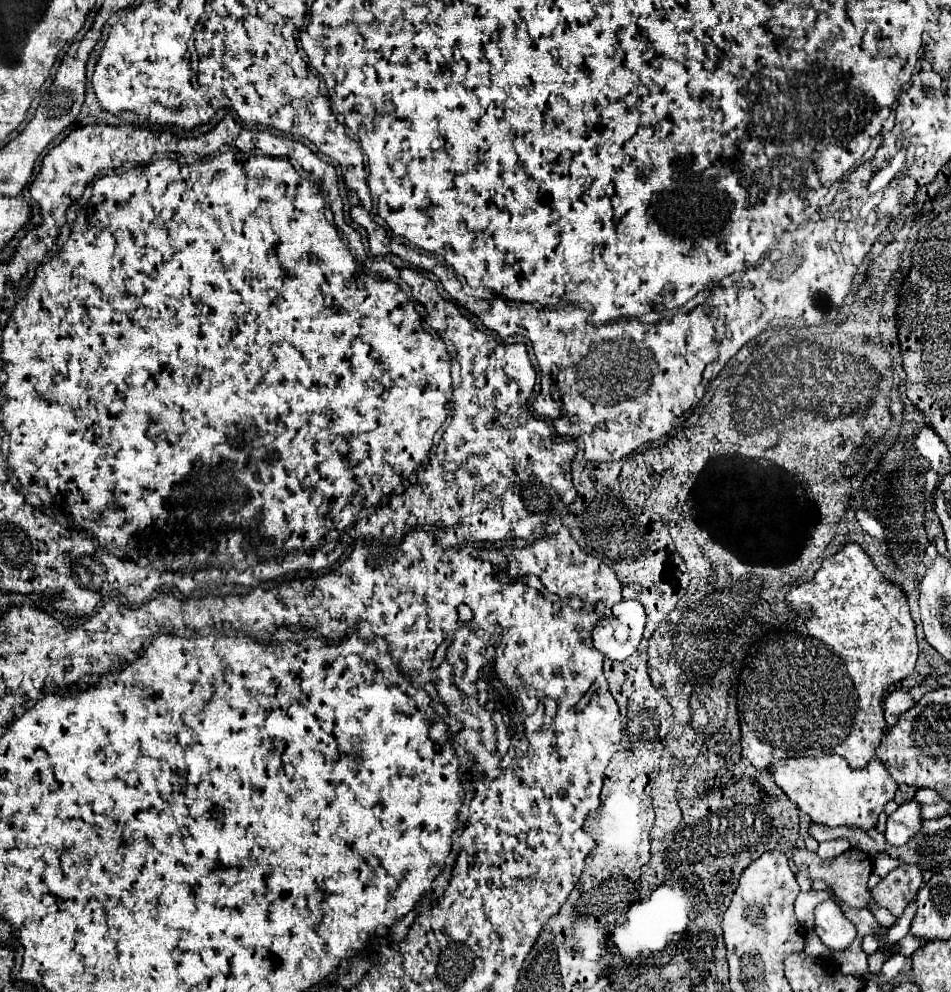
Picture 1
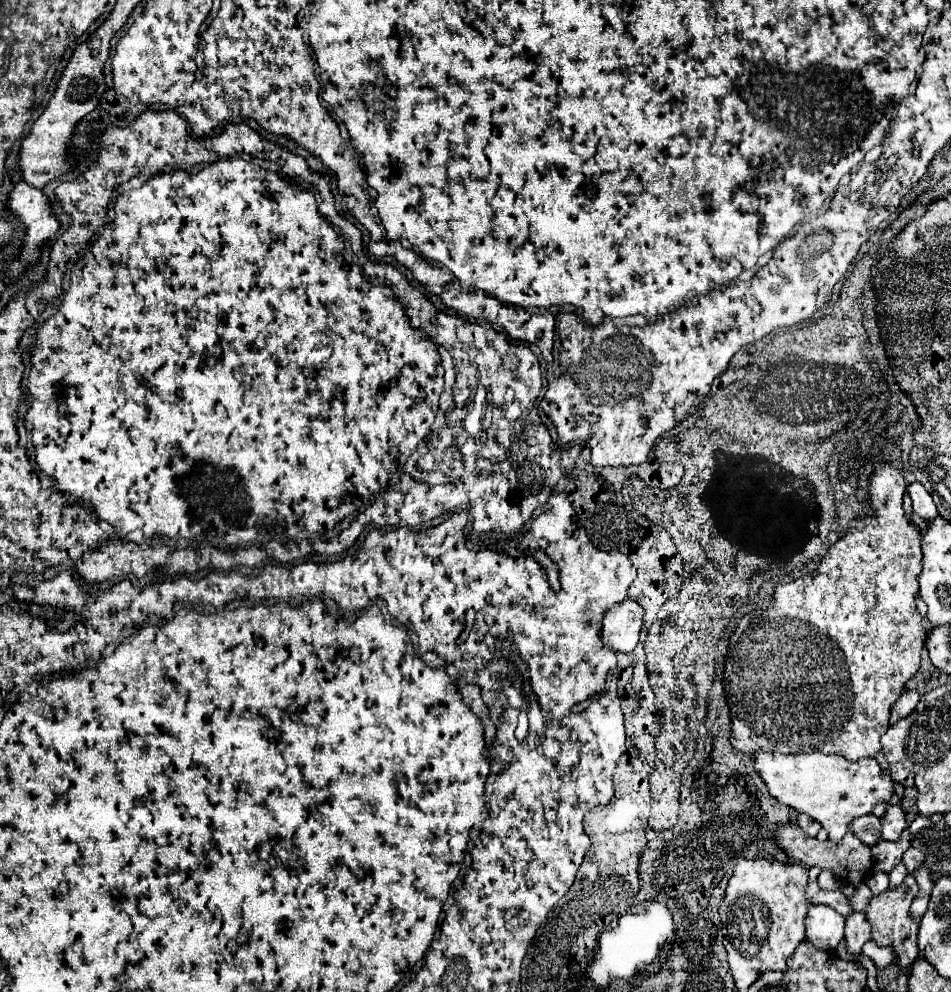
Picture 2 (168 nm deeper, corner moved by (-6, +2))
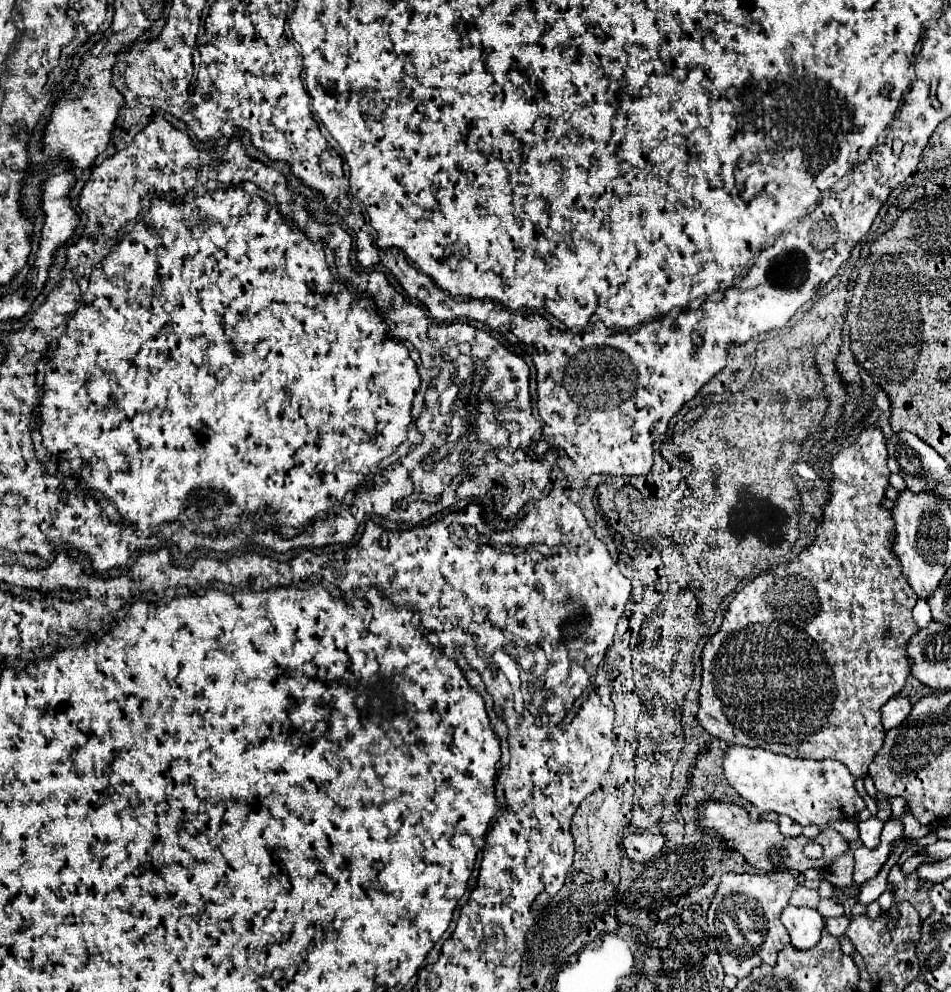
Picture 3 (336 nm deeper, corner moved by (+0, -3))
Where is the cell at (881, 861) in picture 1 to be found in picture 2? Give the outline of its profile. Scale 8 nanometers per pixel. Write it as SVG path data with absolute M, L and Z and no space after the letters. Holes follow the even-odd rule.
M908 848L904 852L904 856L902 856L902 862L908 868L908 872L914 872L918 868L918 864L924 862L924 854L920 850L916 850L916 848Z

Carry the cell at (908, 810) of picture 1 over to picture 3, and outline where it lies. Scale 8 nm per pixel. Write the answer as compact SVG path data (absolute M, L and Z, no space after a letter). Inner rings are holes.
M870 817L870 819L858 823L858 833L860 833L860 841L864 843L864 847L868 847L868 849L876 849L876 845L880 843L882 825L884 825L884 823L878 821L876 817Z

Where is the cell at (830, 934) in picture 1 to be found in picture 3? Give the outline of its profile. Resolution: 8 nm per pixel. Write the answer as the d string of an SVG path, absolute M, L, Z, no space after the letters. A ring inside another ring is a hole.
M788 905L780 915L780 921L788 929L794 949L812 949L820 941L822 915L816 909Z

